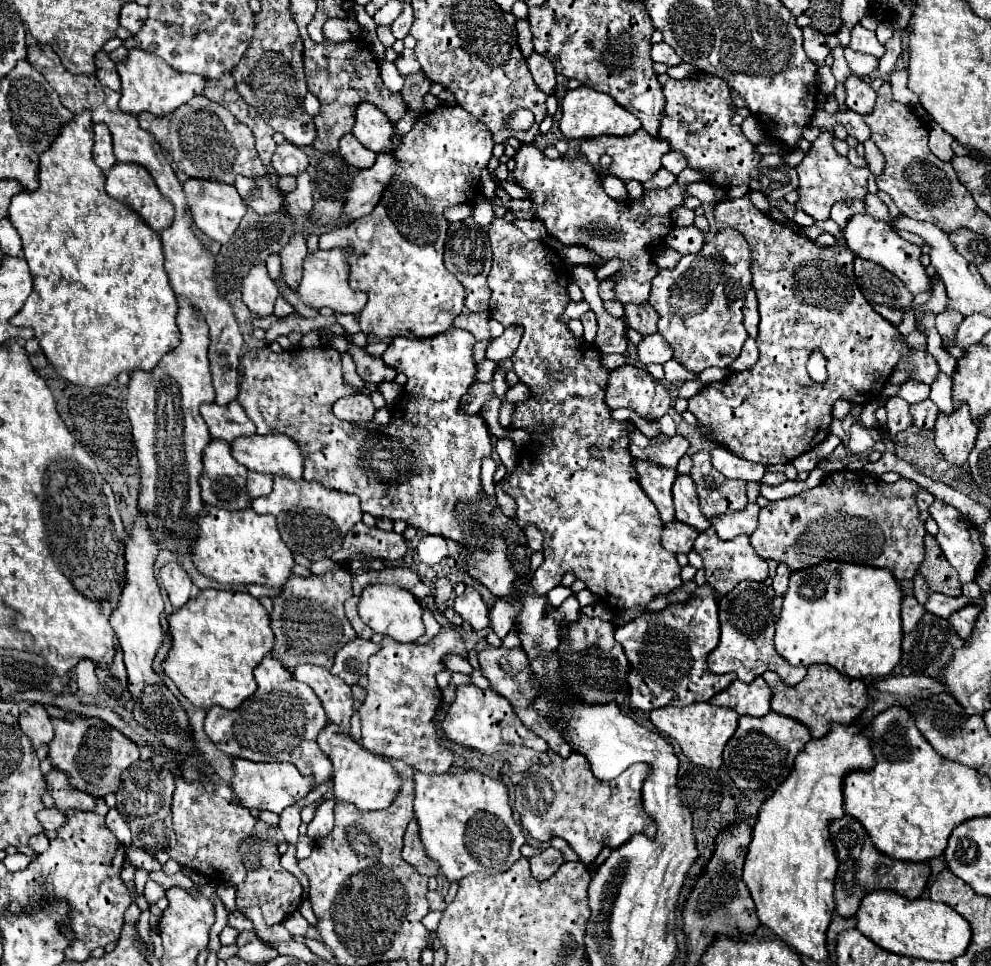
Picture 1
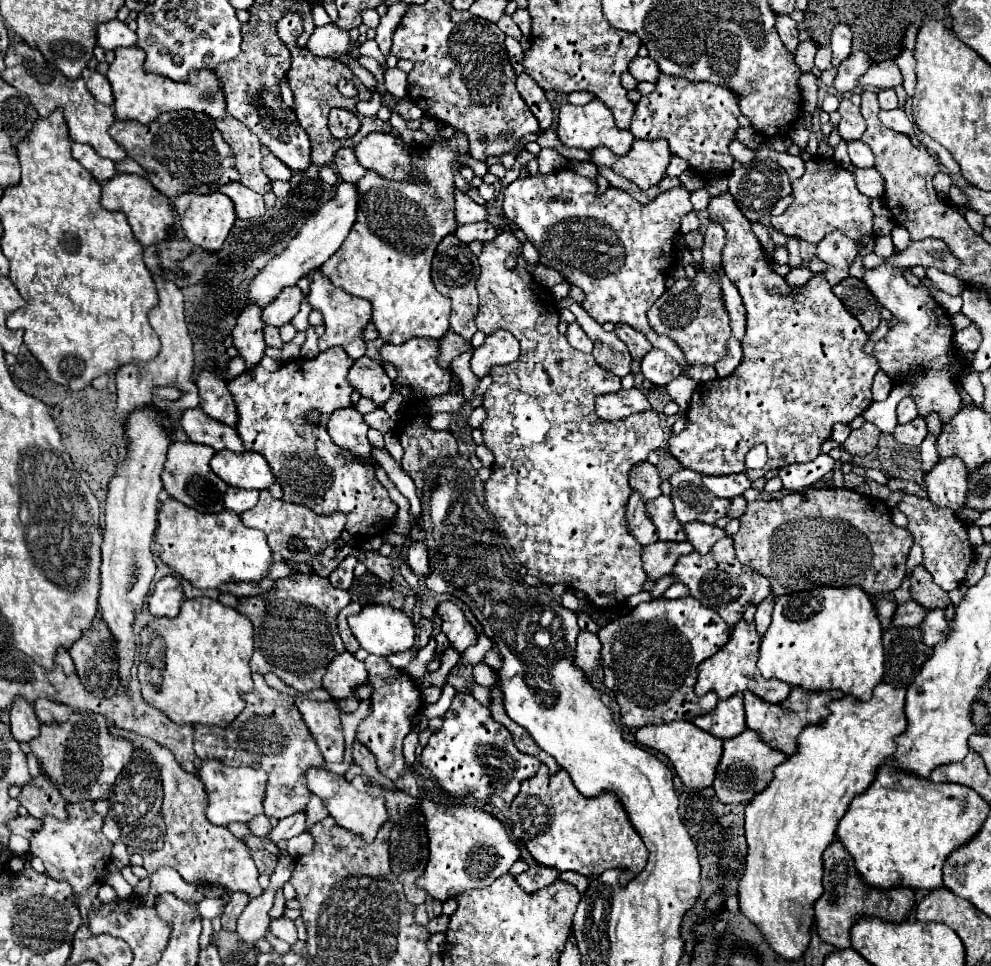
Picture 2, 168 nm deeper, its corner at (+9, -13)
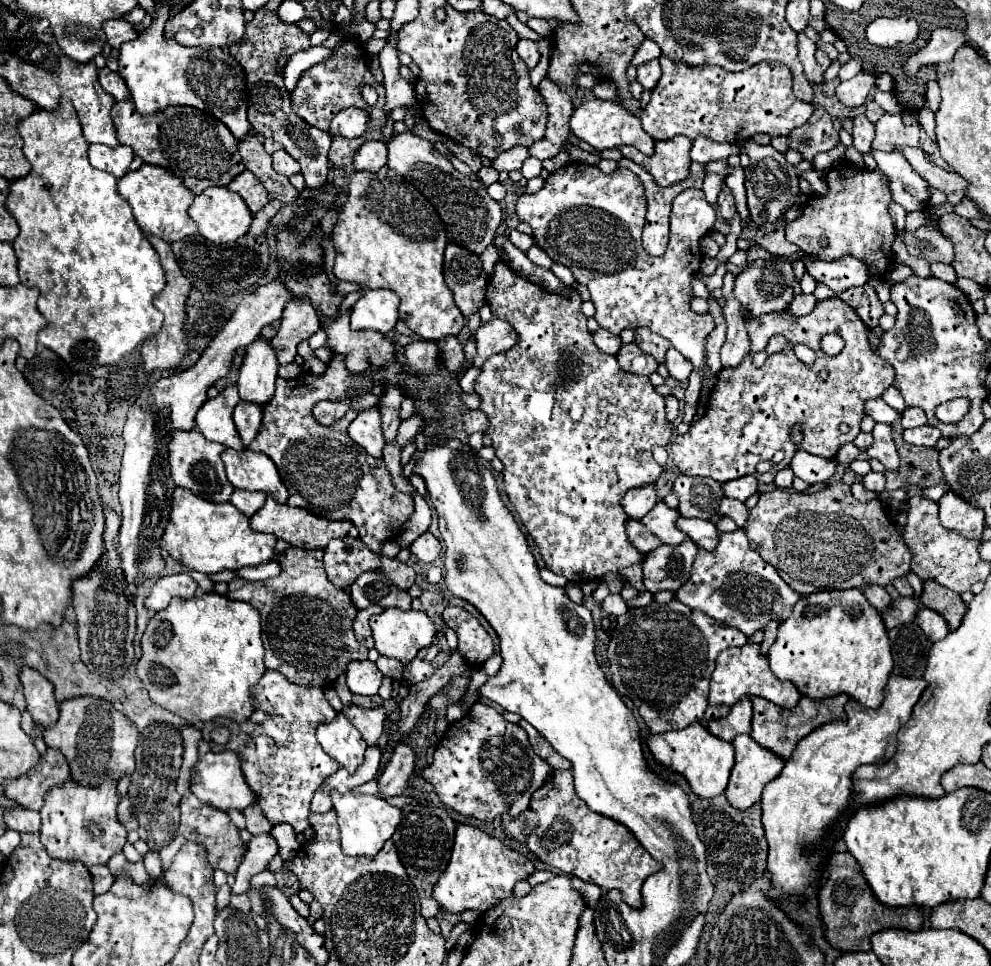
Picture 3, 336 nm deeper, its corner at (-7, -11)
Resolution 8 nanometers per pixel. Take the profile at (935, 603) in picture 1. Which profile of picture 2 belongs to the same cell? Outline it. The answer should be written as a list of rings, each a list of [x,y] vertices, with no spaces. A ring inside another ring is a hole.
[[[908,600],[906,604],[898,606],[898,612],[894,614],[894,626],[920,626],[924,614],[928,614],[928,610],[922,610],[914,600]]]

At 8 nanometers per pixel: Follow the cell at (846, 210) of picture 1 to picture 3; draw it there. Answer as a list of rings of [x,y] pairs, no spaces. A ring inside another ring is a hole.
[[[804,258],[806,272],[816,280],[832,288],[836,294],[852,286],[866,284],[866,266],[858,258],[840,258],[834,262],[820,262],[814,258]]]

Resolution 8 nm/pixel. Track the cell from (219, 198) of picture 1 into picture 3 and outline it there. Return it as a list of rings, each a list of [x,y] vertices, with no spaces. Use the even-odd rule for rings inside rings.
[[[206,188],[188,208],[198,232],[214,242],[228,244],[242,238],[252,222],[252,214],[242,198],[228,188]]]

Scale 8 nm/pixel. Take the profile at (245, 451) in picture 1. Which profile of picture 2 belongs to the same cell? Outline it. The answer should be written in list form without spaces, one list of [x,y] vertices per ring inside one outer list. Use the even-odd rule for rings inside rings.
[[[216,452],[210,460],[212,472],[234,488],[270,490],[272,496],[282,496],[282,488],[274,478],[268,462],[258,452]]]

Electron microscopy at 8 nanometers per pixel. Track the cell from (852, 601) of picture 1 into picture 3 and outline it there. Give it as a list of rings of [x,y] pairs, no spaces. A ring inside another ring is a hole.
[[[858,588],[802,596],[792,616],[780,624],[778,638],[768,650],[768,664],[776,678],[792,682],[802,696],[848,694],[868,708],[882,704],[884,686],[894,666],[882,616]]]

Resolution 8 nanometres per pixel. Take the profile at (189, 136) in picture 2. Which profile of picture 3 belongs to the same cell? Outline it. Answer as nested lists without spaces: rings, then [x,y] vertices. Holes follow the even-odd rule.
[[[122,100],[112,106],[112,118],[120,144],[130,146],[144,162],[180,176],[192,194],[202,194],[210,186],[228,186],[246,168],[232,132],[220,120],[204,112],[198,114],[190,106],[168,106],[162,112],[144,116],[136,112],[130,100]]]

